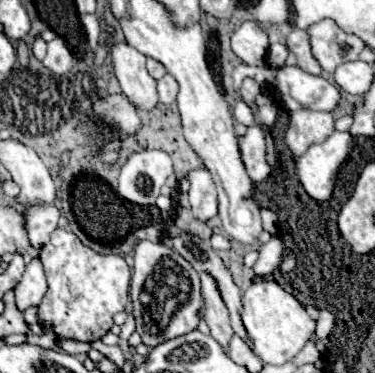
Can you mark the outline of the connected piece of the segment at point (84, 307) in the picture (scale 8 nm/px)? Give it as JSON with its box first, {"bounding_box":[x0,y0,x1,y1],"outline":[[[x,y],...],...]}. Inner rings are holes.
{"bounding_box":[39,229,129,341],"outline":[[[55,229],[51,239],[41,247],[39,259],[45,267],[45,275],[49,281],[49,291],[39,303],[39,323],[49,327],[59,339],[77,339],[77,341],[97,341],[101,339],[113,325],[113,315],[123,311],[129,301],[129,265],[121,255],[115,253],[97,253],[85,247],[75,233],[65,229]]]}

